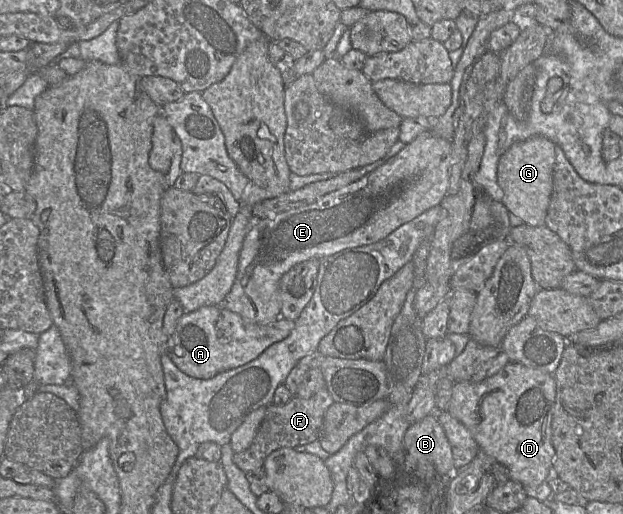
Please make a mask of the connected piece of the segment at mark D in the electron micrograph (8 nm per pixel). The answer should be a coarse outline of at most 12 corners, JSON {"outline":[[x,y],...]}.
{"outline":[[508,363],[446,411],[510,480],[553,474],[553,374]]}

